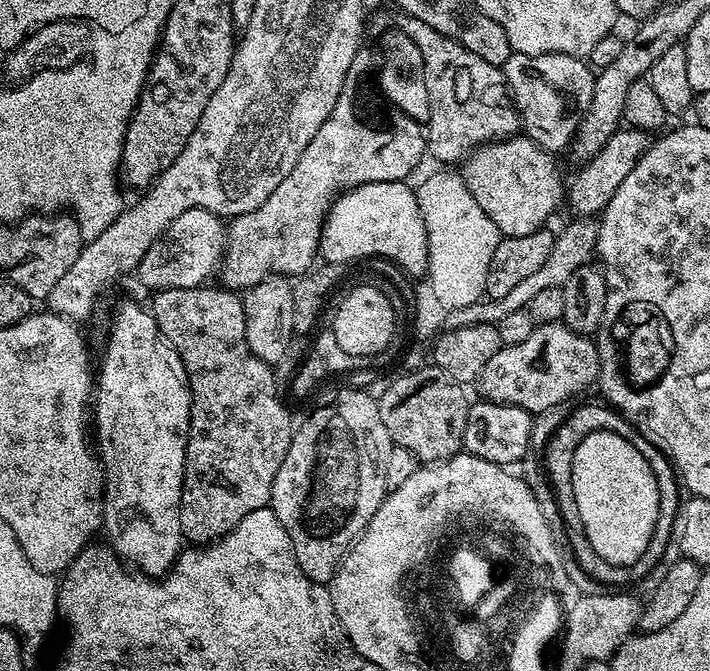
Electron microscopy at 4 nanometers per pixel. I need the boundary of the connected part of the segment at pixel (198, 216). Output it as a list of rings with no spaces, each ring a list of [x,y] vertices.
[[[205,208],[178,214],[168,229],[146,250],[138,269],[138,277],[151,290],[161,288],[199,288],[217,275],[224,258],[226,224],[221,217]]]

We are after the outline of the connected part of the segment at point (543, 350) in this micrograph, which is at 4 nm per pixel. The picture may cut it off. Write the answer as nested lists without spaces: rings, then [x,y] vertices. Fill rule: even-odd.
[[[563,322],[542,324],[526,338],[526,342],[506,344],[486,362],[478,381],[479,395],[499,404],[522,406],[527,412],[539,414],[559,406],[575,392],[597,383],[600,359],[592,336],[570,330]]]

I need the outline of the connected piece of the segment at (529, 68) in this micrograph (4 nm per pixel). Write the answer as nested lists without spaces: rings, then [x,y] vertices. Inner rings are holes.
[[[513,52],[502,67],[504,77],[508,79],[508,90],[512,93],[512,101],[516,104],[516,113],[520,115],[523,135],[549,154],[557,154],[556,152],[562,151],[567,144],[569,147],[580,131],[582,118],[590,110],[590,100],[594,98],[596,78],[593,69],[581,57],[553,52],[537,56]]]

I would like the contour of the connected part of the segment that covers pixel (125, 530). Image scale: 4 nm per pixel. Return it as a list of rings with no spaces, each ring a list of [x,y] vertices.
[[[136,304],[122,305],[112,320],[112,333],[104,344],[100,364],[98,360],[98,387],[94,392],[94,440],[104,470],[102,528],[108,531],[107,543],[125,565],[135,566],[153,578],[172,571],[185,543],[180,532],[180,499],[191,401],[192,391],[180,355],[161,336],[151,311]]]

